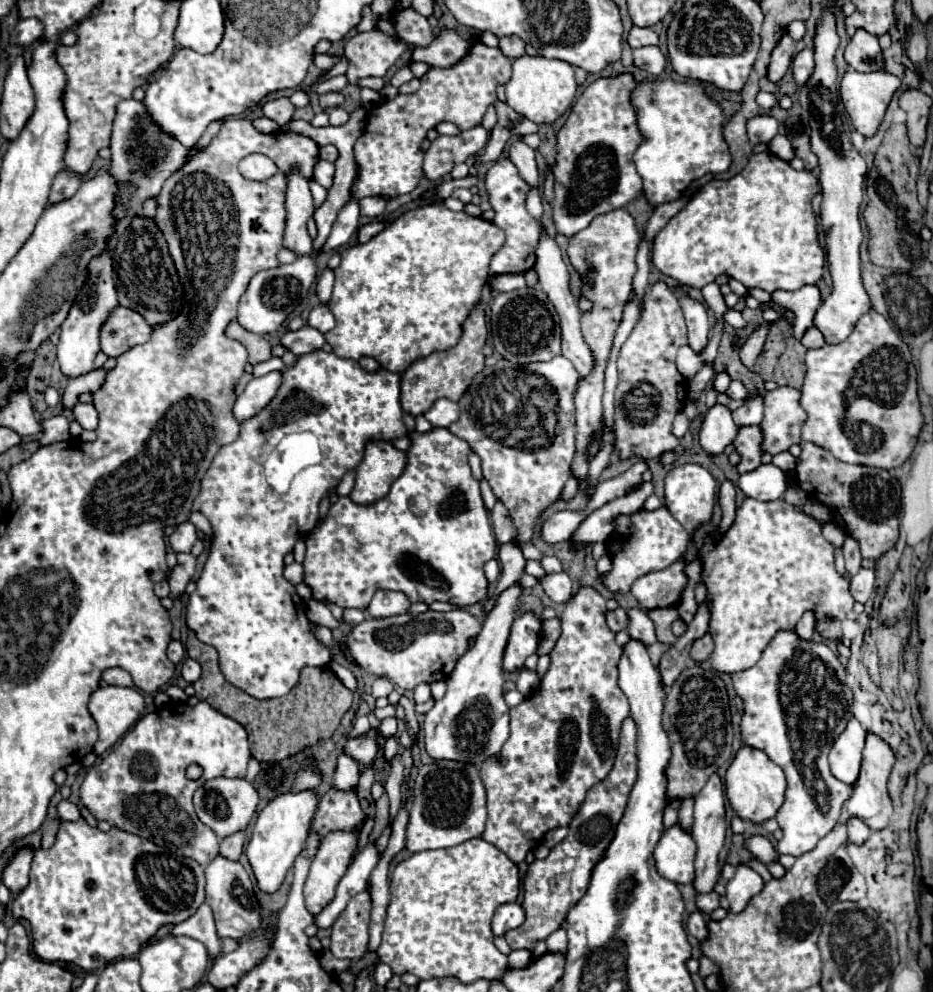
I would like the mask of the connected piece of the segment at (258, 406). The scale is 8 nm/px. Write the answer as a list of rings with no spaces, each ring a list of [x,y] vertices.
[[[273,371],[269,375],[251,379],[245,391],[237,397],[237,403],[233,407],[235,419],[243,423],[253,415],[257,415],[277,395],[279,387],[281,387],[281,371]]]

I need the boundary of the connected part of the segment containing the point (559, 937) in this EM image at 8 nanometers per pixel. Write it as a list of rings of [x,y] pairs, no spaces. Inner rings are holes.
[[[563,927],[557,929],[555,933],[551,933],[545,943],[547,943],[547,951],[555,951],[559,955],[567,955],[567,933],[565,933]]]

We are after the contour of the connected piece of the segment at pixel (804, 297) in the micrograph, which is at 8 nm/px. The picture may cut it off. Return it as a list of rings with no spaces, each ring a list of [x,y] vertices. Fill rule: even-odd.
[[[807,285],[797,291],[773,291],[771,301],[783,309],[793,311],[793,315],[795,315],[795,325],[793,325],[795,333],[793,335],[795,335],[795,339],[801,339],[813,323],[817,307],[821,305],[821,295],[815,285]]]

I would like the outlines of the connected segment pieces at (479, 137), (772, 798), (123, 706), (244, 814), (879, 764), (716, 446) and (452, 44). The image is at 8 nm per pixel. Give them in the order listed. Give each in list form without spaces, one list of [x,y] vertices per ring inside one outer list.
[[[477,125],[473,129],[461,131],[459,135],[439,135],[431,147],[425,151],[423,159],[423,171],[429,179],[439,179],[457,163],[467,161],[469,157],[477,155],[487,145],[489,133]]]
[[[743,745],[725,773],[725,795],[741,819],[763,823],[779,811],[785,799],[785,773],[761,749]]]
[[[101,685],[89,697],[89,713],[99,727],[95,755],[105,753],[143,713],[145,703],[137,689]]]
[[[215,777],[211,781],[205,781],[193,797],[195,803],[195,811],[197,817],[215,831],[215,835],[219,839],[225,839],[227,835],[247,829],[249,819],[253,817],[257,803],[259,803],[259,795],[255,791],[255,787],[247,781],[247,779],[227,779],[227,777]]]
[[[867,733],[867,739],[865,739],[865,749],[863,749],[863,765],[861,765],[861,775],[859,779],[855,781],[853,785],[853,795],[845,801],[843,805],[843,813],[849,813],[851,817],[859,817],[863,819],[871,829],[883,829],[891,815],[893,815],[893,805],[891,805],[891,799],[887,795],[887,779],[889,779],[889,773],[895,765],[895,753],[893,749],[889,747],[889,743],[885,743],[879,735],[875,733]]]
[[[715,405],[707,411],[699,433],[699,443],[709,455],[721,455],[733,443],[739,427],[733,423],[731,411],[725,405]]]
[[[441,29],[431,45],[415,47],[411,59],[435,67],[451,67],[469,51],[469,41],[459,37],[453,29]]]

